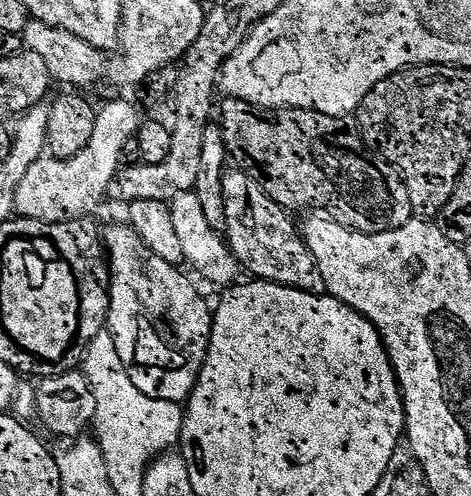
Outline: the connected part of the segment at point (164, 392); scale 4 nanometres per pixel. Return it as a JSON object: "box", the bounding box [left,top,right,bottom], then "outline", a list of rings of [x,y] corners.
{"box":[107,292,214,405],"outline":[[[195,292],[191,298],[189,308],[179,308],[177,302],[171,302],[173,308],[163,308],[161,322],[139,322],[139,305],[141,296],[135,294],[135,306],[131,310],[131,322],[108,322],[107,330],[114,336],[115,350],[122,359],[123,366],[129,375],[134,388],[153,399],[163,399],[169,403],[184,405],[193,392],[194,386],[201,373],[203,362],[207,358],[207,350],[211,342],[211,326],[213,325],[214,309],[210,301]]]}

